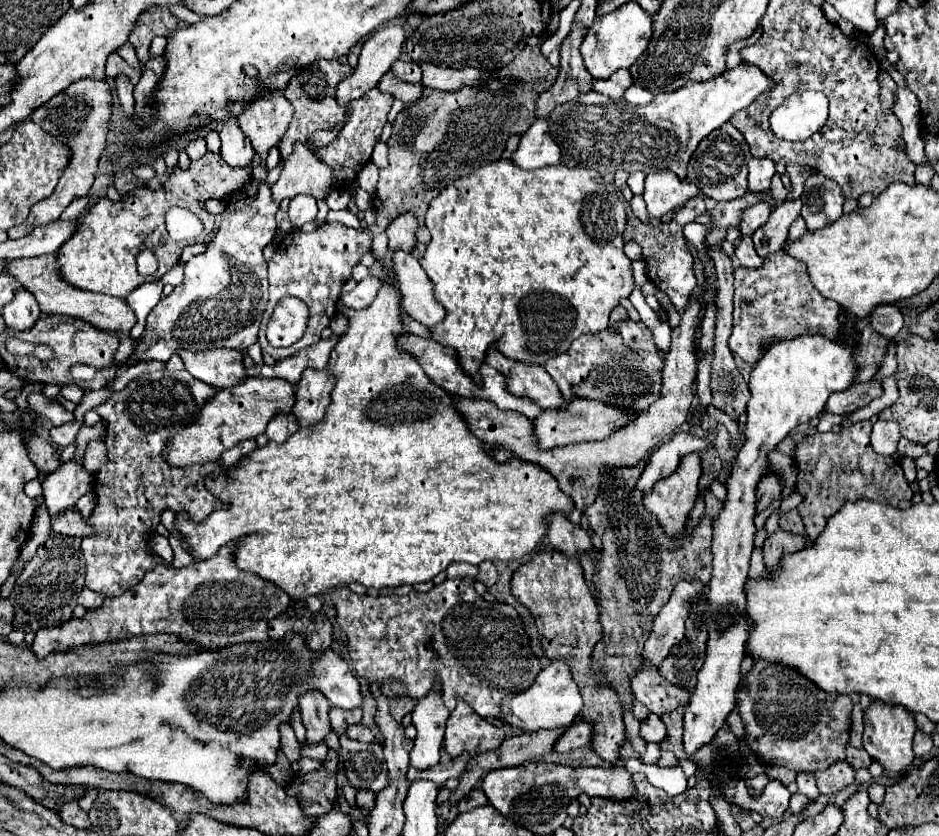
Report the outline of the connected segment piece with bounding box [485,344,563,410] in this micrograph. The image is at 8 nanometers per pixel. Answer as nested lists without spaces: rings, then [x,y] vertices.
[[[495,344],[489,348],[485,362],[497,368],[499,372],[511,376],[509,392],[513,392],[515,396],[527,396],[543,410],[557,408],[563,404],[561,392],[557,390],[553,378],[547,374],[545,366],[533,366],[533,364],[517,362],[513,358],[505,358]]]

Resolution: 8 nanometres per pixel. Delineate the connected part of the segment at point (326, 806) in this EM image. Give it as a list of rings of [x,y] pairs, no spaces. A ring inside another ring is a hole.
[[[329,748],[327,758],[319,770],[297,776],[285,790],[301,802],[301,810],[305,816],[321,816],[333,808],[333,802],[337,798],[335,774],[337,754],[333,748]]]

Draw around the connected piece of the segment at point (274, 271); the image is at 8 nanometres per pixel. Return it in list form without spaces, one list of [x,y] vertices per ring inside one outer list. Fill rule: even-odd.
[[[325,222],[321,224],[315,232],[307,234],[303,230],[295,230],[291,234],[287,234],[281,242],[281,246],[277,248],[277,252],[273,254],[273,258],[269,260],[269,304],[263,313],[263,318],[258,332],[258,342],[263,348],[263,352],[271,354],[275,360],[285,360],[293,354],[297,354],[299,350],[313,346],[321,340],[321,330],[329,326],[331,318],[337,312],[337,300],[341,294],[343,284],[351,278],[351,270],[353,266],[359,262],[359,258],[365,252],[371,252],[371,236],[367,232],[359,232],[355,228],[349,228],[341,222]],[[283,296],[297,296],[301,298],[311,312],[309,318],[309,326],[305,336],[289,346],[289,348],[273,348],[269,346],[267,338],[265,338],[265,326],[273,314],[275,304],[283,298]]]

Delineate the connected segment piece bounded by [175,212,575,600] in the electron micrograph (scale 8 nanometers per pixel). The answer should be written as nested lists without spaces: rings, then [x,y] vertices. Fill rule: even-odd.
[[[405,212],[399,214],[385,230],[387,238],[389,238],[389,248],[387,254],[383,258],[379,258],[379,262],[383,264],[383,270],[387,272],[385,278],[381,278],[381,288],[377,292],[377,298],[371,302],[371,306],[363,308],[363,310],[355,310],[349,316],[349,328],[347,332],[339,338],[339,342],[335,344],[331,358],[329,358],[329,368],[337,378],[337,384],[331,392],[331,404],[327,406],[325,418],[313,426],[313,428],[301,428],[293,434],[293,438],[289,438],[283,444],[275,444],[269,442],[263,448],[253,450],[253,454],[245,456],[237,466],[227,468],[225,474],[213,474],[211,478],[207,478],[207,488],[219,496],[221,500],[229,502],[227,510],[215,510],[211,512],[201,524],[191,522],[187,516],[177,516],[175,526],[177,530],[181,530],[191,546],[191,556],[195,560],[207,560],[211,556],[217,554],[217,550],[221,546],[225,546],[231,540],[243,538],[243,542],[237,544],[237,566],[243,570],[249,570],[265,580],[275,582],[277,586],[281,586],[291,598],[295,600],[303,600],[307,596],[313,594],[323,594],[331,588],[343,586],[343,584],[351,584],[351,582],[359,582],[365,588],[387,588],[387,586],[403,586],[403,584],[417,584],[417,582],[429,582],[433,580],[439,572],[443,572],[451,562],[469,562],[469,564],[481,564],[485,560],[501,560],[501,562],[525,562],[543,542],[545,538],[545,530],[549,528],[547,518],[549,514],[561,512],[565,516],[569,516],[575,510],[575,504],[569,496],[565,496],[565,492],[559,490],[557,480],[547,472],[541,470],[541,466],[533,464],[533,462],[525,462],[519,458],[509,458],[507,462],[497,462],[495,458],[491,458],[485,448],[483,442],[479,438],[475,438],[471,434],[471,430],[467,428],[465,418],[461,416],[461,412],[457,410],[457,402],[455,396],[451,392],[445,392],[445,388],[437,386],[423,370],[423,366],[417,362],[417,358],[405,350],[399,344],[399,338],[405,336],[405,322],[401,318],[403,314],[403,306],[401,306],[401,294],[399,294],[399,286],[395,282],[395,274],[393,274],[393,252],[403,250],[407,254],[411,254],[417,248],[417,230],[419,230],[419,218],[413,212]]]

